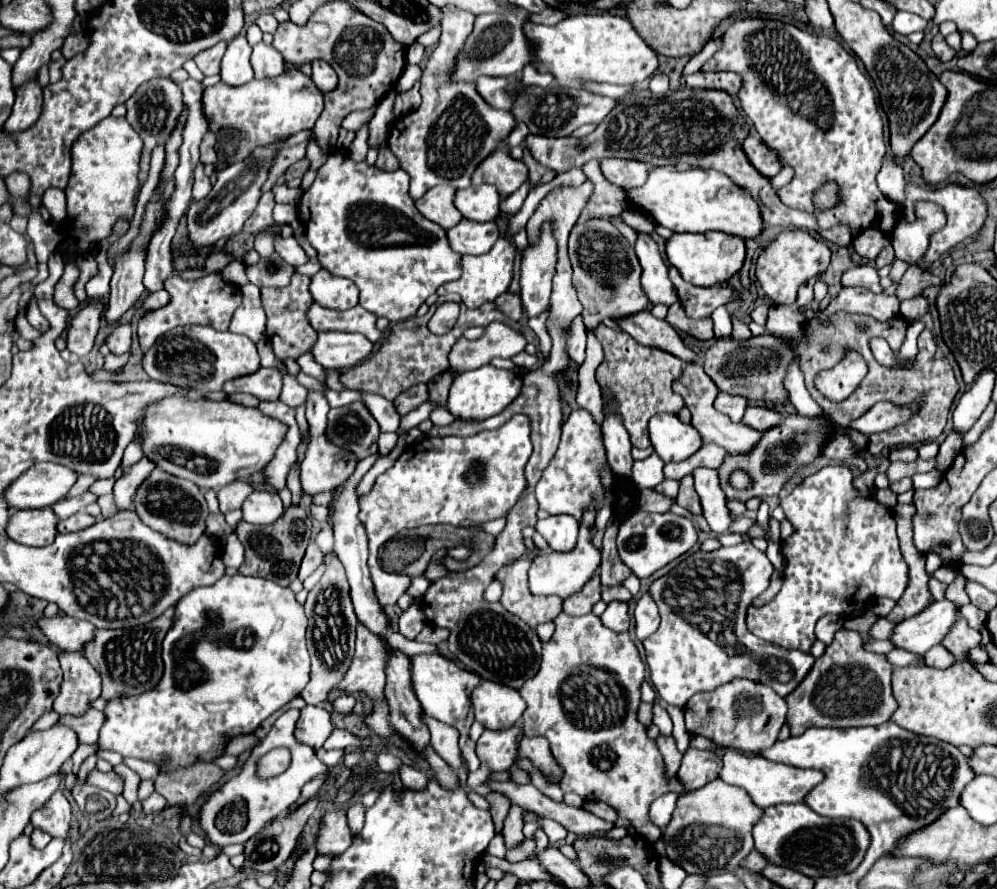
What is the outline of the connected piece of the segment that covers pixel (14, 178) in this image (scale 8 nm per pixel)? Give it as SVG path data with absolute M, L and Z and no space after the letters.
M16 172L5 179L7 190L14 197L25 197L30 191L30 179L25 173Z

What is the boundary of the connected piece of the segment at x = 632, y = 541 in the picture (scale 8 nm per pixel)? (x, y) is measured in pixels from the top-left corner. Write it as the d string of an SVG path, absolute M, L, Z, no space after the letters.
M632 511L620 523L616 545L622 563L628 565L638 579L646 579L664 565L668 565L670 561L674 561L676 557L680 557L682 553L686 553L688 549L692 549L696 545L696 539L698 539L698 529L694 527L692 521L684 517L678 517L674 513L658 515L646 511Z

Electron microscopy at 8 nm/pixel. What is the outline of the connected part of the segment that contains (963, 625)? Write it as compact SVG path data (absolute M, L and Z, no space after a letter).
M958 613L956 623L950 627L948 635L944 637L942 645L954 655L956 661L970 661L970 649L974 649L976 645L980 645L980 633L976 629L972 629L966 619Z

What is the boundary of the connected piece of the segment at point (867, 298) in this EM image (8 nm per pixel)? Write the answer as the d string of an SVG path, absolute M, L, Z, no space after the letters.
M844 287L838 297L834 297L820 313L814 317L818 323L828 325L828 317L836 315L836 311L852 311L858 315L870 315L878 321L888 321L898 313L900 301L890 295L876 295L862 287Z

